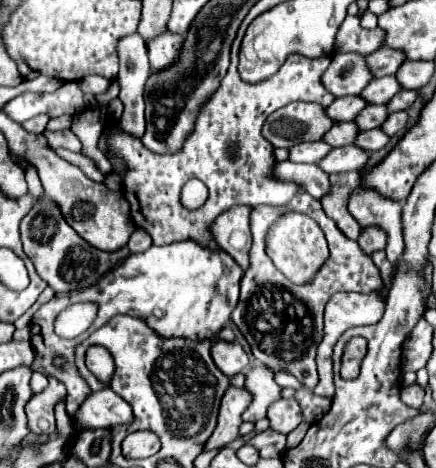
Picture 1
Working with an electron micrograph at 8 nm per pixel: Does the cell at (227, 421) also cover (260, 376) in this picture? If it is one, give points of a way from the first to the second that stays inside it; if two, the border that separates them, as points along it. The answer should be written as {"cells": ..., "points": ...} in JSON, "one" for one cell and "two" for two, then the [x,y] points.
{"cells":"two","points":[[243,387],[246,387],[253,394],[252,404],[250,404],[248,406],[248,409],[244,412],[244,414],[242,414],[243,421]]}

